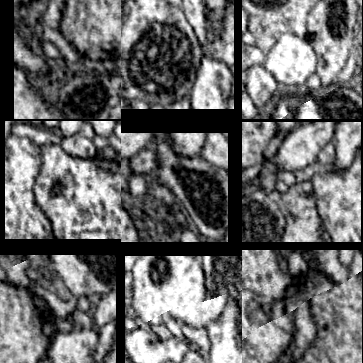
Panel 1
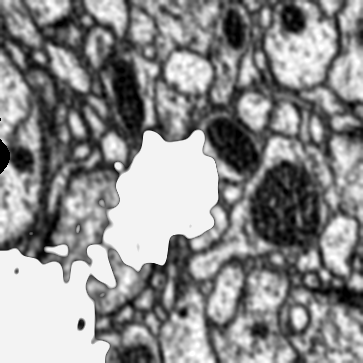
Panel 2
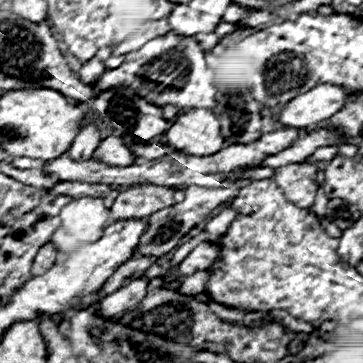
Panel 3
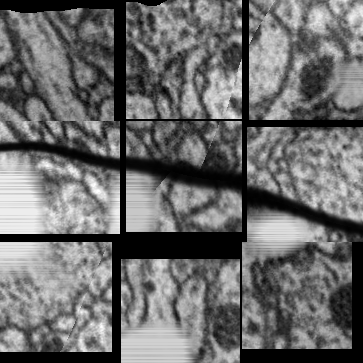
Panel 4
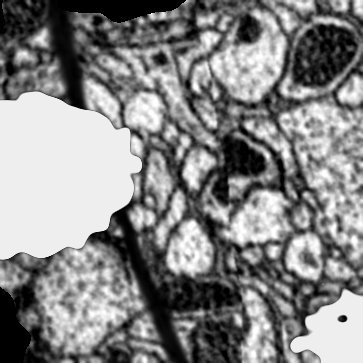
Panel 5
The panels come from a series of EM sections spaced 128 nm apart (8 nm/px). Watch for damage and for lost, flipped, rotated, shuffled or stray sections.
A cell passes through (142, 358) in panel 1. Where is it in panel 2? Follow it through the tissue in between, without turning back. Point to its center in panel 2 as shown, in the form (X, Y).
(254, 109)

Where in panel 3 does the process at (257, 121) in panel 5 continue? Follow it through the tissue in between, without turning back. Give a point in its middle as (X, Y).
(91, 70)

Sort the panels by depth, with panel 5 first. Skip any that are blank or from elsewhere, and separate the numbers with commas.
5, 3, 4, 2, 1

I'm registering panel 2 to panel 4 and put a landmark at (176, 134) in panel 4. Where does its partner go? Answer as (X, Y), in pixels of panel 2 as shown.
(229, 103)

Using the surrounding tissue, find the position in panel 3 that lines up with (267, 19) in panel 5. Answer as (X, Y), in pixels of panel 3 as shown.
(2, 120)

